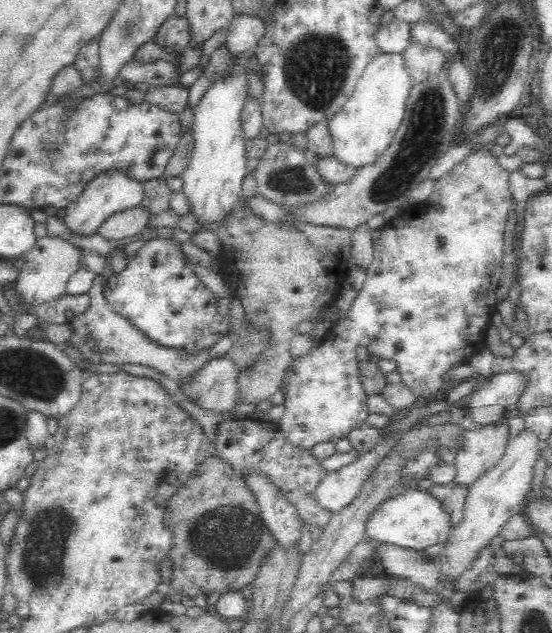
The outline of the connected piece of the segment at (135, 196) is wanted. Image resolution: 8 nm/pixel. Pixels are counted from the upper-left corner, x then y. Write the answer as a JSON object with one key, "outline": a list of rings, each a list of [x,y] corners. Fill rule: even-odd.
{"outline":[[[104,172],[96,176],[92,184],[78,196],[78,199],[68,203],[68,207],[64,208],[62,222],[66,230],[74,236],[94,236],[113,215],[139,206],[144,198],[143,186],[138,181],[128,179],[119,172],[110,172],[110,174]]]}

